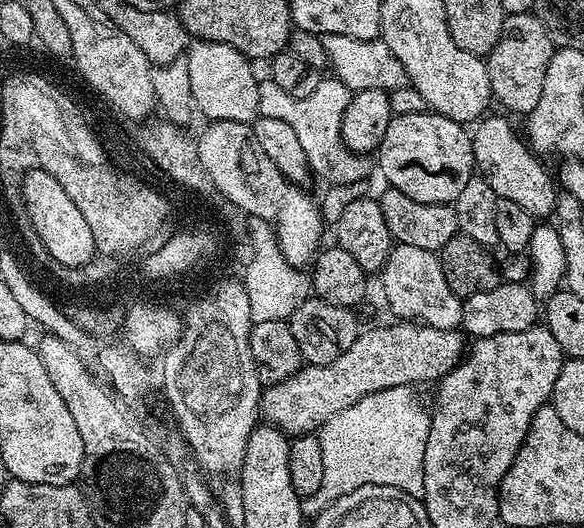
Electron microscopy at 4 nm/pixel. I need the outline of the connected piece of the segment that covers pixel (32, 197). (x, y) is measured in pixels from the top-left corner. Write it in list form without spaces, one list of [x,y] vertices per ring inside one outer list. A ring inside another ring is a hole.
[[[28,171],[22,180],[19,194],[25,203],[25,215],[31,217],[31,225],[37,234],[37,242],[45,246],[46,256],[59,261],[62,269],[78,269],[93,261],[94,248],[91,228],[87,226],[87,217],[79,213],[75,201],[67,197],[67,192],[46,171]]]

